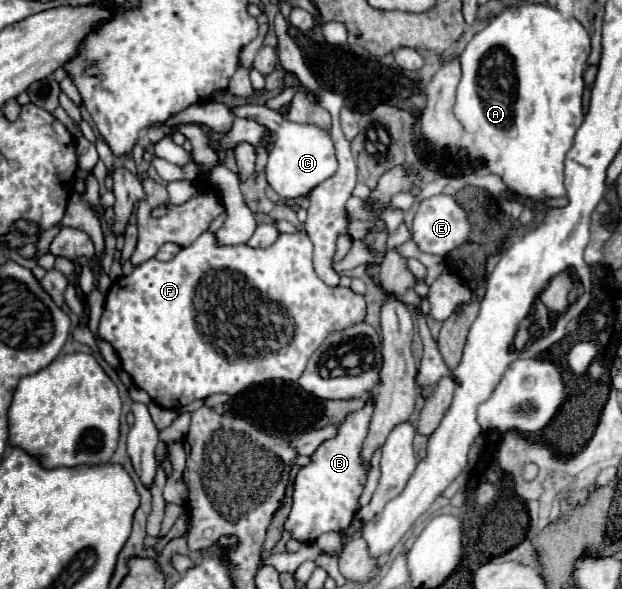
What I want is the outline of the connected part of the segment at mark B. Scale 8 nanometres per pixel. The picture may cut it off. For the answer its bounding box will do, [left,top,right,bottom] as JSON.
[285,397,375,543]

